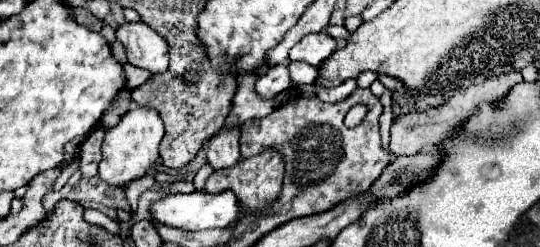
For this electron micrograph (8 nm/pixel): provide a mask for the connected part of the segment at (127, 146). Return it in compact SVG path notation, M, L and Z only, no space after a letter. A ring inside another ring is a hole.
M134 108L126 112L118 126L110 128L102 144L102 160L98 166L98 176L106 184L124 186L130 180L142 178L158 160L158 144L164 136L164 124L156 110L152 108Z

